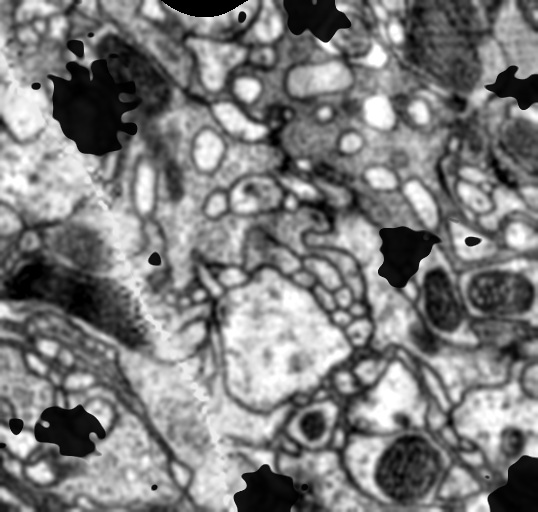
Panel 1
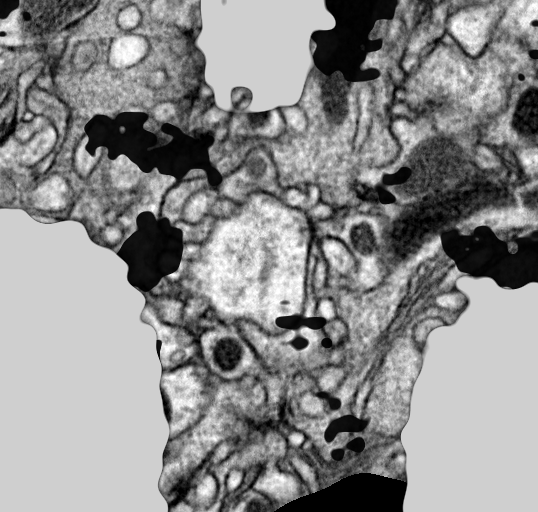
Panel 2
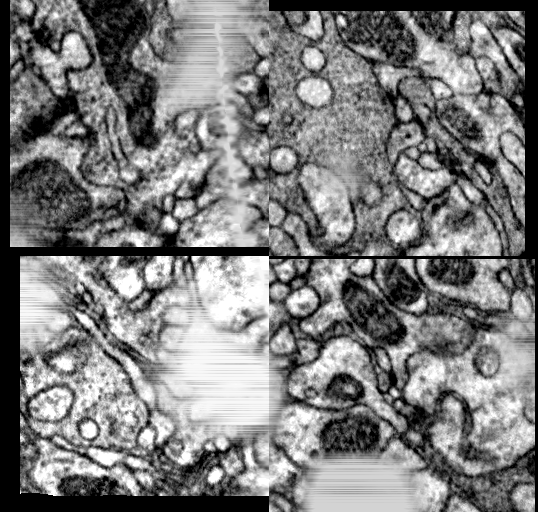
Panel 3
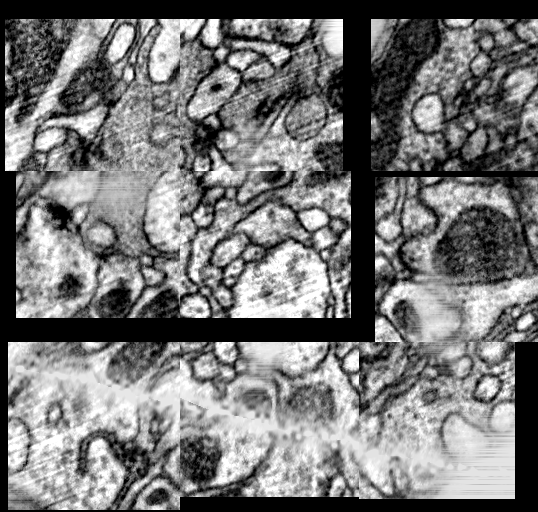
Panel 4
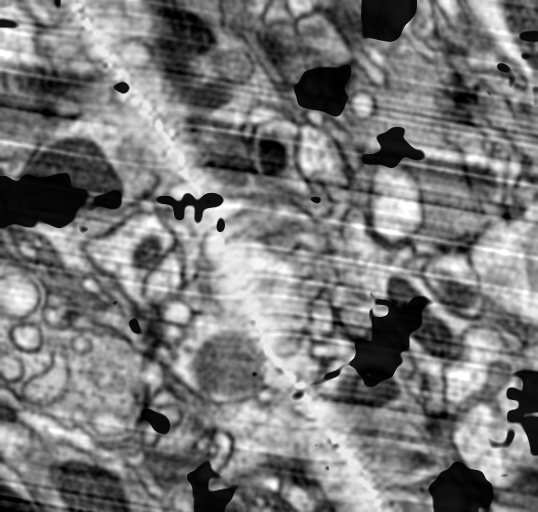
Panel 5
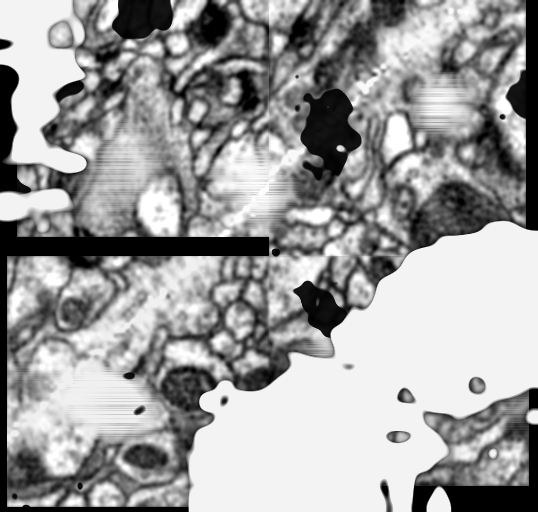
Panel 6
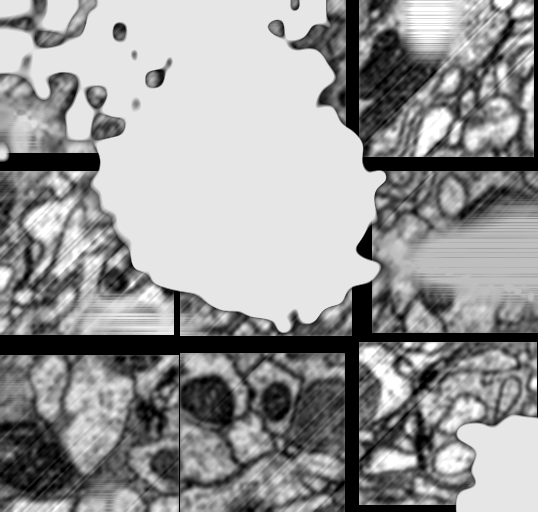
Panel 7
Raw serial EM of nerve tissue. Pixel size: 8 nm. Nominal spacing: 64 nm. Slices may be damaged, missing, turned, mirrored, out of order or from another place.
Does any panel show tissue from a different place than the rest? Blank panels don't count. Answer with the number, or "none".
none

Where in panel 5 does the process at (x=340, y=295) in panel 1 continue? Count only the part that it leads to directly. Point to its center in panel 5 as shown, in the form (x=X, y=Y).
(x=321, y=265)

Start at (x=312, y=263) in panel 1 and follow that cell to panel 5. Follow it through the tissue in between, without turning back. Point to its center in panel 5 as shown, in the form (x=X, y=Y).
(x=316, y=242)

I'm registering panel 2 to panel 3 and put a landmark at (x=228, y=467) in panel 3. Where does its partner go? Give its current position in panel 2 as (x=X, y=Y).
(x=291, y=465)

